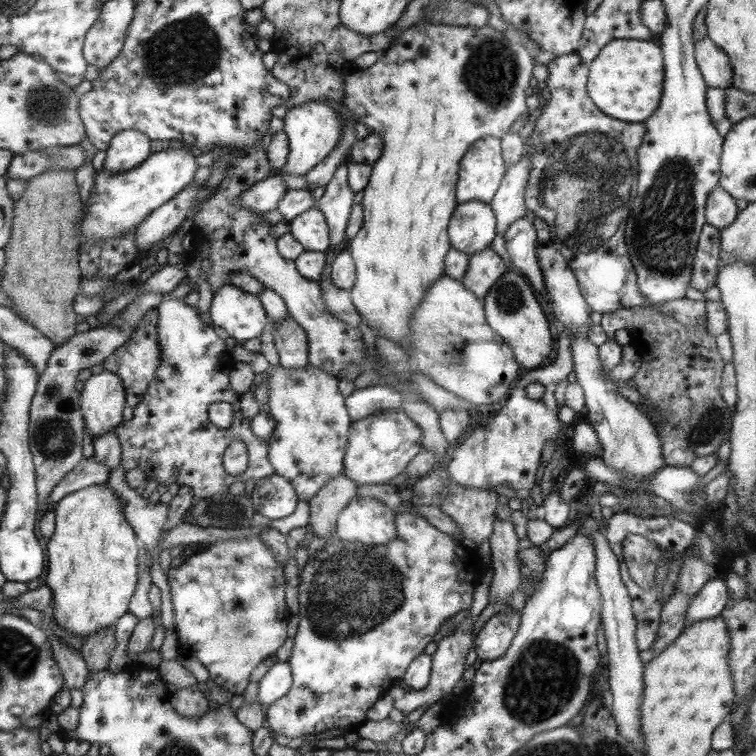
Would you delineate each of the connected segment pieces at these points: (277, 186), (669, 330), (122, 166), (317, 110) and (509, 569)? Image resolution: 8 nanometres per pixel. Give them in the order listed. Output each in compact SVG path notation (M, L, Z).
M280 175L265 178L243 194L241 205L259 214L276 210L288 189Z
M648 306L624 308L604 314L601 328L610 340L615 340L617 330L626 329L631 339L629 345L642 356L642 366L631 380L641 394L643 405L656 407L661 414L659 420L654 420L654 424L662 441L665 464L690 467L690 464L700 456L716 455L722 443L729 439L734 409L724 399L722 378L724 360L718 354L716 340L706 334L707 326L698 325L692 329L684 327L682 323L674 321L674 318L666 317L664 313Z
M123 130L114 136L109 148L105 150L107 157L103 168L111 173L132 170L152 154L150 141L149 135L145 135L142 131Z
M321 100L308 101L304 105L287 110L283 118L283 131L287 134L289 153L286 164L280 169L283 177L289 174L294 176L306 176L317 165L320 165L328 152L333 152L341 137L341 118L333 108L321 102Z
M507 517L501 520L496 518L493 524L493 534L490 537L490 550L491 550L491 562L490 566L493 567L494 577L490 585L490 599L491 602L504 602L506 603L509 596L517 589L521 584L521 564L519 562L519 549L520 539L516 535L516 529L514 523L512 523L511 517Z

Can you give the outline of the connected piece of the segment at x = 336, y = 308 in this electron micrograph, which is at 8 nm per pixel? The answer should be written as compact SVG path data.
M322 278L320 283L326 310L338 317L338 320L342 320L346 326L350 326L356 332L360 332L358 322L360 322L360 316L362 315L358 313L358 308L354 307L350 291L338 288L330 279Z

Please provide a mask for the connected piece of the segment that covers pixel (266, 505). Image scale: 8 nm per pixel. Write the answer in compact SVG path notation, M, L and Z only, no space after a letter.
M276 473L255 481L251 499L255 512L270 520L280 520L290 516L299 501L296 490L289 479Z

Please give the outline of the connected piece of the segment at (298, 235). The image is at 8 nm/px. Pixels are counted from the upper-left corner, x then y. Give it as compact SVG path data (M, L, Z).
M316 206L288 222L290 234L305 251L326 252L329 248L329 225Z

